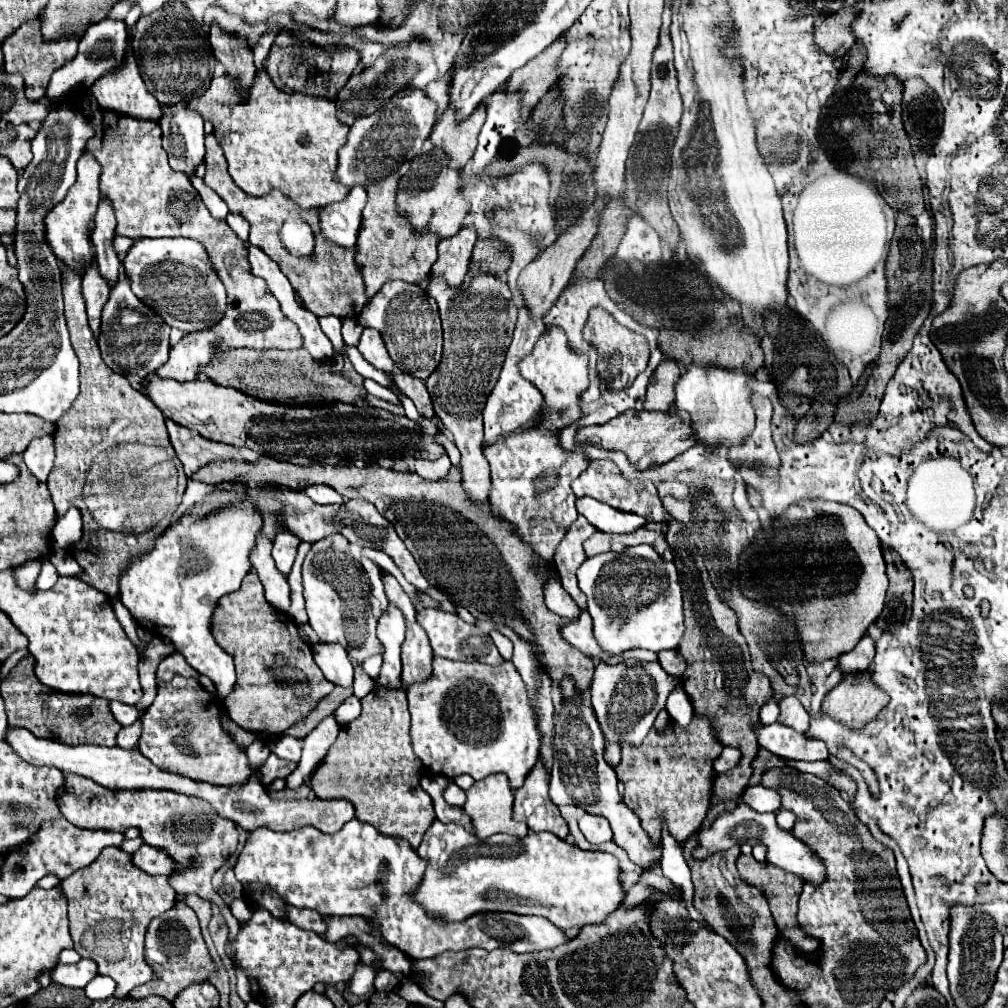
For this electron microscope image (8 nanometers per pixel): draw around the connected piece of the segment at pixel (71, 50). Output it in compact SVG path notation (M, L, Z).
M28 21L20 29L16 29L12 37L4 41L4 69L6 73L20 73L26 83L26 97L30 101L38 101L44 97L52 73L60 69L60 65L76 57L76 49L78 49L76 39L60 39L56 43L44 43L40 35L40 21Z

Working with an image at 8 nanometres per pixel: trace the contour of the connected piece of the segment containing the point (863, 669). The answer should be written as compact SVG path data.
M864 635L864 639L856 645L856 649L844 653L838 659L838 669L844 675L854 675L854 673L868 673L870 665L874 659L874 643L870 637Z

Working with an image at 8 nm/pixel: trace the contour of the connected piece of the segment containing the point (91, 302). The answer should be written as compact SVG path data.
M96 263L92 267L88 267L82 275L82 293L84 293L84 301L86 301L86 309L88 309L88 321L90 321L90 329L94 333L94 337L100 337L100 313L108 301L108 293L110 287L104 281L104 277L98 273Z

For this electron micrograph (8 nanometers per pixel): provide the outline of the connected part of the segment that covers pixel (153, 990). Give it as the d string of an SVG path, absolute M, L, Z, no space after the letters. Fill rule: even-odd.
M178 901L170 911L166 911L162 917L154 919L154 921L160 921L160 923L170 923L174 921L176 925L176 949L174 949L174 955L168 959L168 963L154 963L150 961L152 965L152 981L132 989L130 997L132 999L142 999L142 997L148 997L148 995L162 995L166 997L168 1001L174 1001L174 997L184 989L188 987L188 983L194 983L194 981L204 981L208 979L208 973L214 969L214 961L206 949L206 943L200 935L200 925L198 925L198 917L196 913L184 903L184 901ZM168 919L168 921L166 921Z

